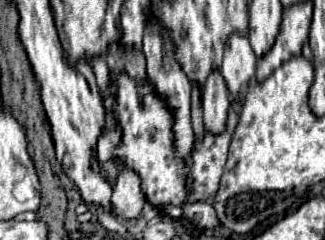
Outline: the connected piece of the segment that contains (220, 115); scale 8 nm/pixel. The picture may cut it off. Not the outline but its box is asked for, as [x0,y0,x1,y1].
[202,72,230,136]

